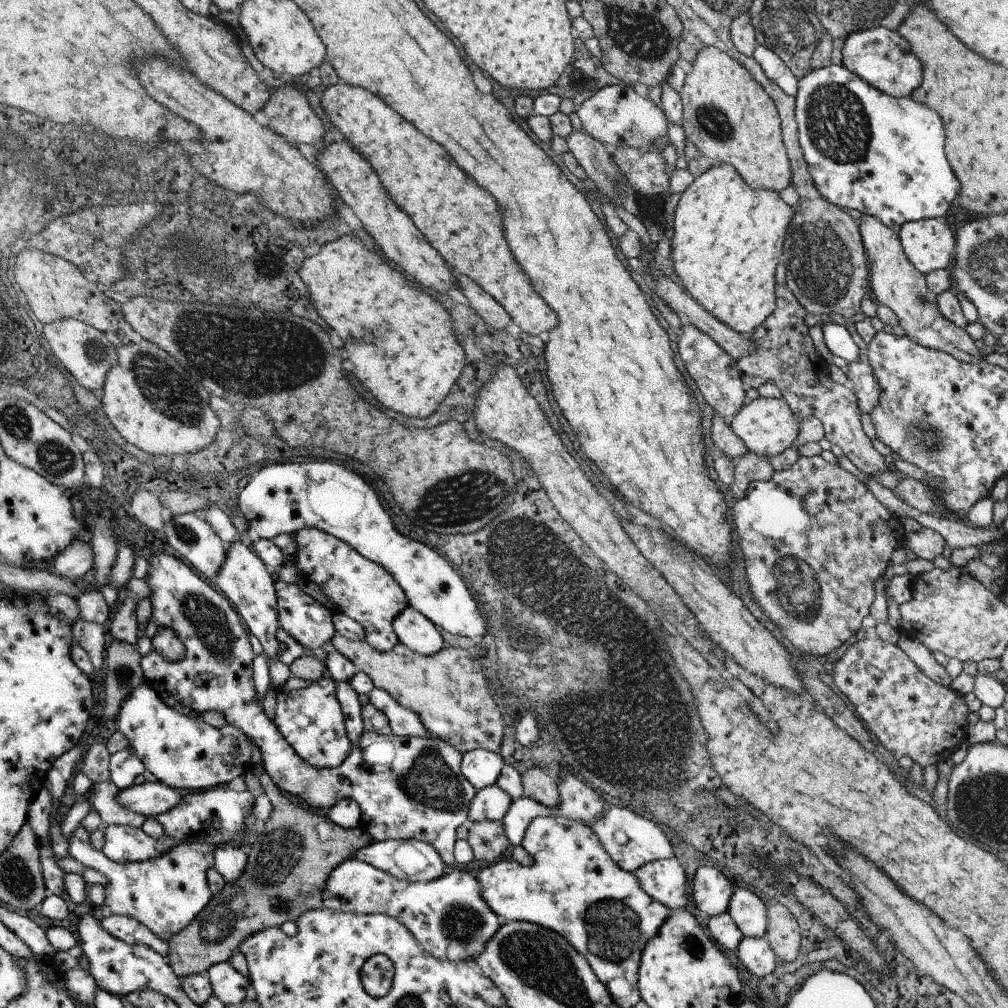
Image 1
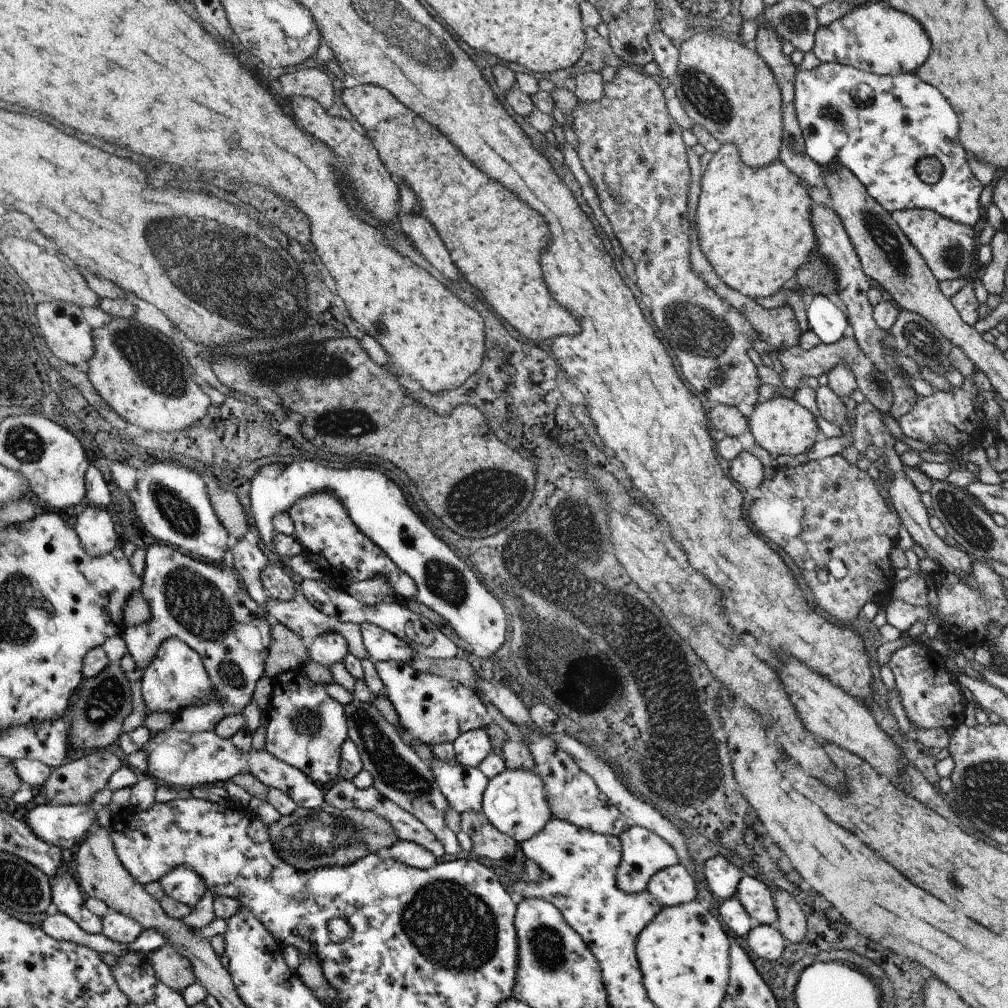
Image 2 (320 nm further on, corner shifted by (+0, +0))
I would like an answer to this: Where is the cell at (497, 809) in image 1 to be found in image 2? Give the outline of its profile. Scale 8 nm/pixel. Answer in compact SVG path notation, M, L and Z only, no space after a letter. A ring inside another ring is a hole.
M504 769L500 774L489 779L489 786L484 794L483 813L497 829L524 843L537 835L553 818L550 800L547 796L545 781L532 769Z

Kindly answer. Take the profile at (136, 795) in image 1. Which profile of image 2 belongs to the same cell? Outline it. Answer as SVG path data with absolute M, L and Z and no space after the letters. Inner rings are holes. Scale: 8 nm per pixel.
M35 801L28 805L28 812L22 820L27 823L28 828L44 842L49 845L56 845L58 848L72 848L83 841L86 831L96 824L97 810L96 805L54 805L46 802Z

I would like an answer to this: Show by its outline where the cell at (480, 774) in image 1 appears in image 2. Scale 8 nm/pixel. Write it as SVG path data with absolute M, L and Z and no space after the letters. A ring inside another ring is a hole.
M484 728L465 732L451 745L455 750L458 764L465 767L478 767L492 748Z

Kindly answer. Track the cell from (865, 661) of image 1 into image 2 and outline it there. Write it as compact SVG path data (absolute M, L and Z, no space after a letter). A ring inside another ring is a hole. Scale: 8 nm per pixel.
M922 639L909 641L891 656L888 663L910 722L920 728L947 730L964 724L966 701L960 686L946 668L943 659L927 647Z

